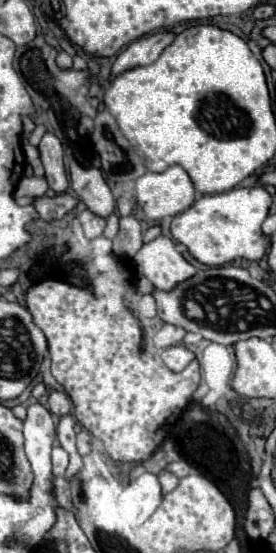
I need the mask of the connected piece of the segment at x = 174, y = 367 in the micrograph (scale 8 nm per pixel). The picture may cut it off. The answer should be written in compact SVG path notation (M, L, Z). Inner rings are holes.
M178 344L178 346L162 350L162 360L172 372L182 372L194 360L194 354L186 346Z

